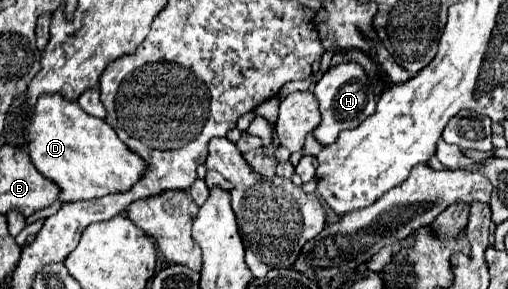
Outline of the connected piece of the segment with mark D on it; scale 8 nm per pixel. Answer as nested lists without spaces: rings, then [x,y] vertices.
[[[40,95],[38,97],[38,103],[30,111],[30,115],[26,117],[24,135],[28,139],[28,147],[30,147],[28,155],[30,155],[32,165],[48,181],[52,181],[54,185],[60,187],[58,200],[50,207],[27,217],[26,225],[53,215],[62,203],[74,202],[78,199],[96,199],[96,197],[104,197],[108,193],[128,191],[128,187],[132,187],[132,183],[136,183],[136,179],[140,179],[140,175],[146,171],[146,163],[140,157],[136,157],[132,151],[128,151],[128,147],[124,147],[124,143],[120,141],[116,131],[104,119],[96,119],[96,117],[80,111],[80,105],[76,101],[66,101],[60,95]]]

